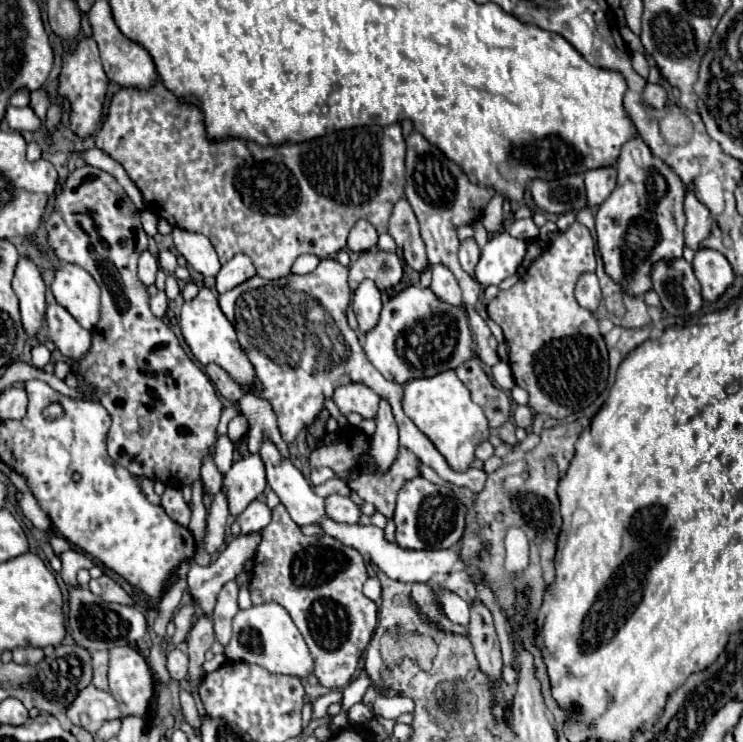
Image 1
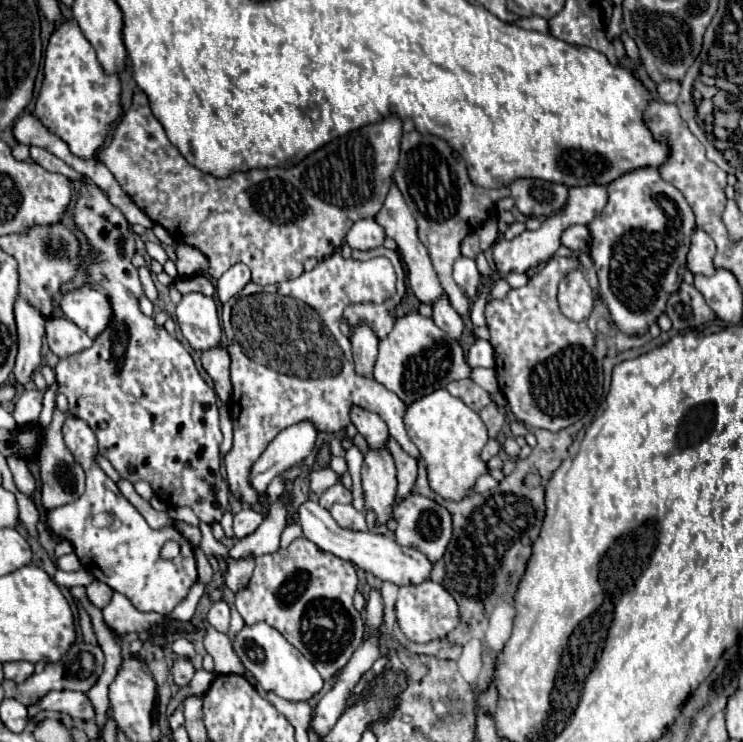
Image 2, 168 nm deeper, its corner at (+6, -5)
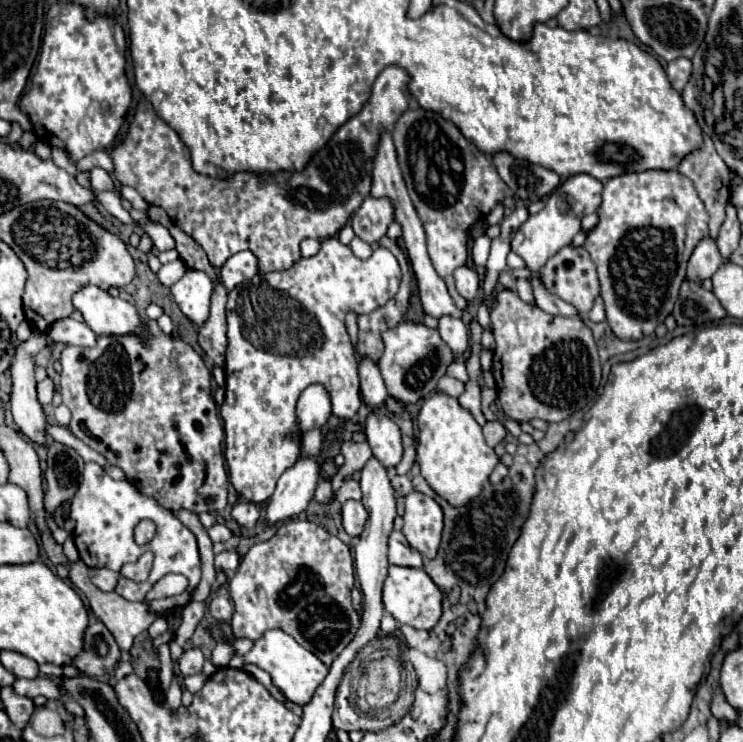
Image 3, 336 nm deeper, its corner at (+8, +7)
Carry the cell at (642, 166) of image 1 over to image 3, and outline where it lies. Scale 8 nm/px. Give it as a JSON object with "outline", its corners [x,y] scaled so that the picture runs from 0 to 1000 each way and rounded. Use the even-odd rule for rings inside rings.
{"outline":[[[845,232],[813,245],[808,299],[791,313],[786,334],[805,358],[816,431],[834,458],[875,453],[904,423],[915,383],[923,377],[923,345],[953,318],[948,275],[931,243],[915,232]]]}

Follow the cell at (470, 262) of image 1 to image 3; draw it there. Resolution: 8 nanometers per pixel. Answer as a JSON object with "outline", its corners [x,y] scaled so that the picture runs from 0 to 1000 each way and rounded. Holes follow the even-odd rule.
{"outline":[[[622,358],[611,367],[611,375],[614,375],[616,396],[624,399],[627,407],[635,407],[643,399],[643,391],[646,391],[646,377],[643,377],[643,369],[638,367],[638,361]]]}

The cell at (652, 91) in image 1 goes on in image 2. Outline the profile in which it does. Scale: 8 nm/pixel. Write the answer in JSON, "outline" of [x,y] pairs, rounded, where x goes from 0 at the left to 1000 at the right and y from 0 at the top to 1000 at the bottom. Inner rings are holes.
{"outline":[[[891,111],[886,113],[886,129],[894,137],[910,137],[915,127],[915,113],[913,111]]]}

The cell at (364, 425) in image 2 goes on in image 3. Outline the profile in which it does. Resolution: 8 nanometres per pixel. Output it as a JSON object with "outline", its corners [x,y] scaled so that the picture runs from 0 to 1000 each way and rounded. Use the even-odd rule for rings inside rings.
{"outline":[[[501,555],[493,563],[493,593],[503,609],[503,617],[517,625],[517,631],[530,633],[533,625],[541,620],[541,582],[536,571],[522,563],[520,558]]]}

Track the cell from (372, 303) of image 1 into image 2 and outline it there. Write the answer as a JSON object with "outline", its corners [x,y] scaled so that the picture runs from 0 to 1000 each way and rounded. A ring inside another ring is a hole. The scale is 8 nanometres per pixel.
{"outline":[[[487,431],[474,442],[471,453],[474,469],[476,469],[476,485],[479,485],[479,501],[487,507],[501,507],[501,496],[509,477],[509,453],[503,445]]]}

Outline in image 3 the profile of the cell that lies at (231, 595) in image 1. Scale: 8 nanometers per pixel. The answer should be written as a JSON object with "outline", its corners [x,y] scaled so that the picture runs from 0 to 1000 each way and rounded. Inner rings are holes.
{"outline":[[[304,801],[285,803],[280,819],[283,819],[283,827],[285,827],[291,836],[296,836],[296,838],[310,838],[310,836],[312,836],[315,817],[312,817],[312,809],[310,809]]]}

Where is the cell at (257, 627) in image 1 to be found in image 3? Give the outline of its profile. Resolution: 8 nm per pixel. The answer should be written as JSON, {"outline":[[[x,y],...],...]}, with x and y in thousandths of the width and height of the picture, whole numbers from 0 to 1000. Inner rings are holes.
{"outline":[[[361,849],[355,854],[355,860],[345,863],[342,873],[334,881],[328,881],[328,892],[345,895],[353,903],[358,903],[366,911],[369,925],[374,925],[385,935],[388,943],[393,943],[393,946],[398,946],[404,951],[417,946],[425,927],[436,919],[436,914],[441,908],[441,900],[436,898],[436,892],[428,884],[423,884],[417,876],[404,871],[382,849]]]}

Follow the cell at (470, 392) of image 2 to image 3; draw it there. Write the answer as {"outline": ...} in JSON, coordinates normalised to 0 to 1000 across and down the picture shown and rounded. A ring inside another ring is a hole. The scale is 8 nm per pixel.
{"outline":[[[595,507],[595,509],[590,512],[590,518],[587,518],[587,526],[614,536],[614,534],[619,534],[619,531],[624,528],[624,518],[622,518],[619,512],[614,512],[614,509],[606,509],[606,507]]]}

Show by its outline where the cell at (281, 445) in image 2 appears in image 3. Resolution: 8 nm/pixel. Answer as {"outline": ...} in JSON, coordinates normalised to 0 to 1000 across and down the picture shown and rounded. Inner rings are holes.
{"outline":[[[417,518],[401,536],[401,580],[433,577],[447,558],[447,542],[433,518]]]}

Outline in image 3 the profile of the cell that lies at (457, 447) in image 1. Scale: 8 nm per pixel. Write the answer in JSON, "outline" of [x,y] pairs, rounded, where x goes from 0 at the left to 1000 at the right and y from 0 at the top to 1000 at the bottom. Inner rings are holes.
{"outline":[[[584,528],[565,544],[563,577],[563,625],[571,647],[576,647],[576,655],[614,685],[630,679],[630,674],[638,674],[673,623],[665,604],[651,596],[646,571],[616,544],[614,536]]]}

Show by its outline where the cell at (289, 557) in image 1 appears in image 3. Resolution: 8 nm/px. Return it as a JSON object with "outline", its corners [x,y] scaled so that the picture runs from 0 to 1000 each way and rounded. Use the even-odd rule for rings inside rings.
{"outline":[[[415,701],[382,704],[363,728],[342,733],[310,782],[315,811],[312,852],[318,860],[347,863],[358,849],[377,846],[425,881],[439,898],[474,865],[485,830],[471,811],[476,755],[471,739]]]}

